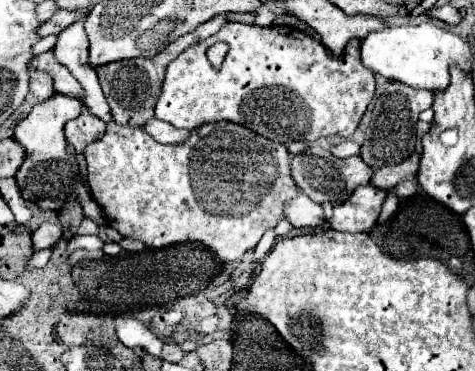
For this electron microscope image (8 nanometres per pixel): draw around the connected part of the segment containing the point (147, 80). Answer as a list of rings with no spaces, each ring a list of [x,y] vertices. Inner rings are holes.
[[[216,16],[204,24],[200,24],[196,30],[192,30],[190,34],[180,36],[176,42],[172,42],[170,46],[166,46],[160,54],[156,54],[154,58],[132,58],[132,60],[120,60],[120,62],[110,62],[106,66],[96,66],[96,74],[100,80],[100,86],[108,98],[114,122],[120,126],[144,126],[146,120],[150,120],[150,116],[154,116],[154,106],[158,102],[160,96],[160,88],[164,82],[164,74],[166,74],[166,66],[180,54],[184,52],[188,46],[216,34],[222,26],[226,24],[224,16]]]

